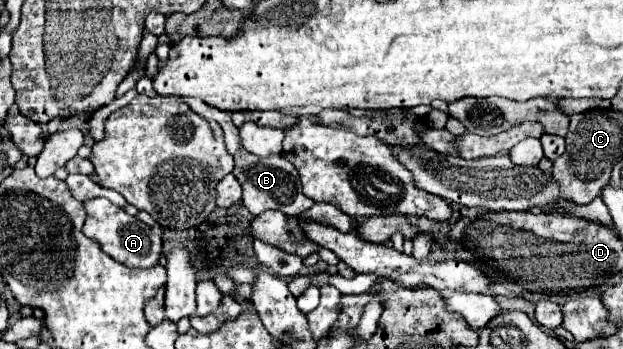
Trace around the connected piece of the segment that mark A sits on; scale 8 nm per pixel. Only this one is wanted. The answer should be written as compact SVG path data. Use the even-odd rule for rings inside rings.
M88 198L84 200L84 208L86 208L86 222L82 232L88 238L98 240L108 256L126 264L128 268L152 268L158 264L162 254L162 238L154 234L154 230L148 224L140 222L136 216L126 214L122 208L114 206L106 198Z

